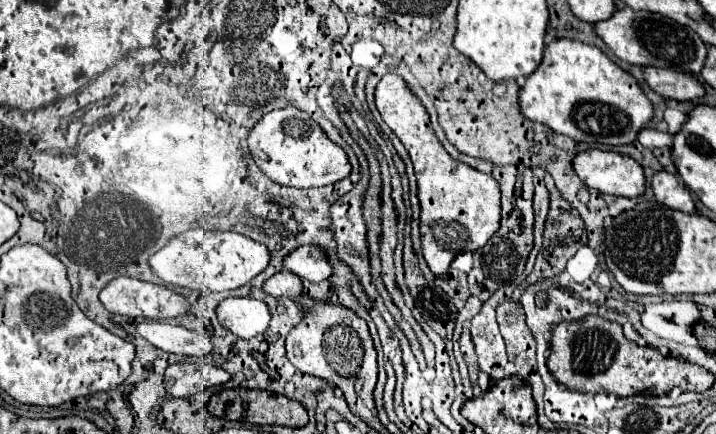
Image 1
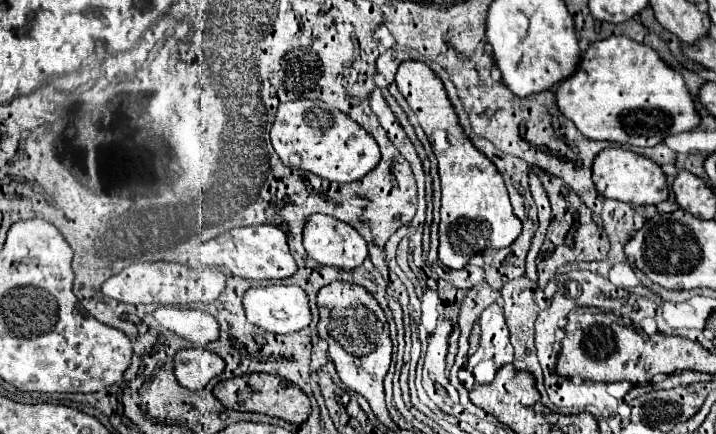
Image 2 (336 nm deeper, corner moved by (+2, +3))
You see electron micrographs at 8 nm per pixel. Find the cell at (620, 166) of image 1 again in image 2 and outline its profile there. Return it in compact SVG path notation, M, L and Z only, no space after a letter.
M606 148L596 156L592 166L592 180L602 196L636 206L660 204L668 198L668 182L662 168L650 158L644 158L640 154L622 148Z

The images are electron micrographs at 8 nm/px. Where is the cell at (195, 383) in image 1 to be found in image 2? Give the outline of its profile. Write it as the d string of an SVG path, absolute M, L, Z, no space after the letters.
M186 348L180 350L174 358L174 374L180 382L180 386L188 390L200 390L204 388L214 376L222 374L224 370L224 360L206 350L206 348Z

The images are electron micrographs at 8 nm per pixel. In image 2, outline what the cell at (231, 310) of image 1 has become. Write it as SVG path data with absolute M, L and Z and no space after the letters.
M288 284L266 286L266 288L250 288L244 294L244 310L246 310L246 316L250 318L252 324L258 324L260 328L266 328L266 330L278 332L278 334L302 330L312 320L308 294L300 286L288 286Z

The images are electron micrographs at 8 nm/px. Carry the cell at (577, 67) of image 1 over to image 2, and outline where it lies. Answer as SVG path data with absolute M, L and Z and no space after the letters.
M612 36L606 40L594 42L578 66L578 72L564 80L556 88L556 100L560 112L574 122L574 126L590 140L610 140L628 146L656 146L666 136L690 132L700 126L700 114L696 110L694 98L688 92L684 76L670 68L654 48L640 44L628 36Z

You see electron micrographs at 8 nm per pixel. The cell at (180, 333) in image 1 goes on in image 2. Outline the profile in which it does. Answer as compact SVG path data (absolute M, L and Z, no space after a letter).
M160 306L154 312L154 318L168 330L176 332L180 338L194 342L196 346L208 346L220 334L218 322L212 314L198 308L178 308L178 306Z

